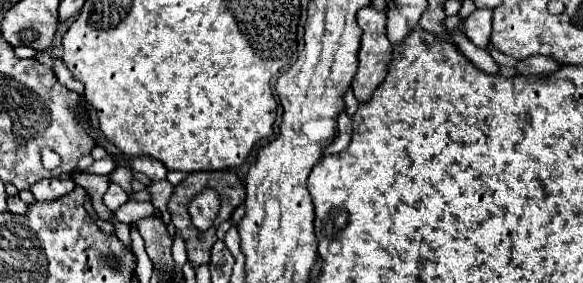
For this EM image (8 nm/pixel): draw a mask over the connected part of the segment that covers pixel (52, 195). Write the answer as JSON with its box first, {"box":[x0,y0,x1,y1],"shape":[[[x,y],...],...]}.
{"box":[31,178,75,200],"shape":[[[49,178],[49,180],[35,182],[31,188],[31,194],[35,196],[35,200],[55,200],[55,198],[61,198],[65,192],[71,192],[73,188],[75,184],[71,180]]]}

